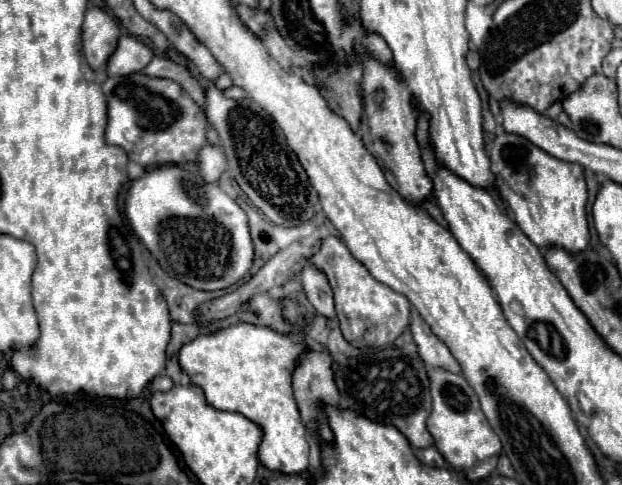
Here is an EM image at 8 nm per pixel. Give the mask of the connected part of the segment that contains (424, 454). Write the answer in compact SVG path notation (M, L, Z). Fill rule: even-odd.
M430 446L430 448L416 448L416 458L428 466L434 466L434 468L444 468L446 466L446 460L440 456L440 452Z

